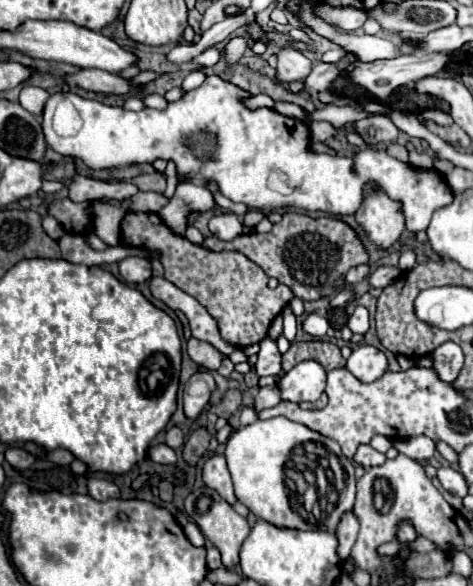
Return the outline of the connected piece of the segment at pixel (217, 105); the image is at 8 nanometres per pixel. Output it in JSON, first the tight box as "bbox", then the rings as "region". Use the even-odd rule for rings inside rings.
{"bbox":[42,75,454,235],"region":[[[208,75],[198,89],[184,93],[174,103],[168,103],[166,109],[144,107],[142,111],[126,111],[122,107],[106,105],[96,99],[84,99],[74,93],[54,93],[50,95],[48,105],[44,107],[42,129],[48,145],[56,153],[80,159],[92,171],[122,169],[140,163],[154,163],[156,159],[174,161],[178,175],[184,177],[186,181],[196,185],[206,185],[208,181],[214,181],[222,195],[226,195],[230,201],[244,203],[248,209],[264,211],[278,207],[296,207],[308,211],[322,211],[336,217],[354,215],[364,201],[366,185],[374,183],[390,199],[400,203],[400,211],[404,213],[406,219],[406,231],[414,235],[428,227],[430,217],[436,209],[452,203],[454,199],[452,189],[436,169],[412,167],[410,163],[402,163],[380,149],[364,149],[356,157],[338,157],[338,155],[310,151],[310,141],[312,141],[310,127],[304,121],[284,117],[268,107],[248,109],[244,105],[244,99],[248,99],[250,95],[252,93],[220,79],[218,75]],[[272,169],[282,169],[288,175],[288,187],[290,187],[288,193],[284,193],[284,185],[282,189],[266,185]]]}

